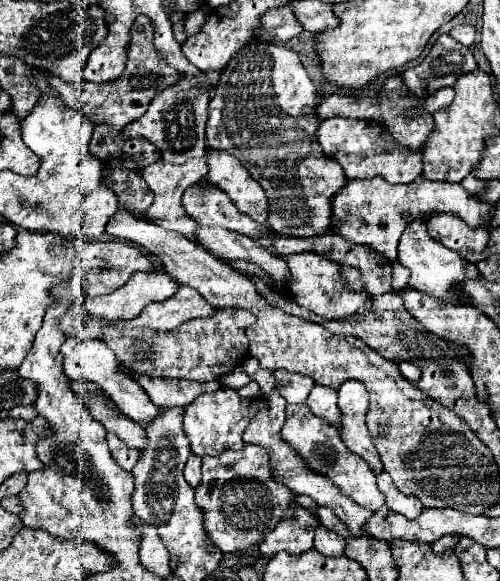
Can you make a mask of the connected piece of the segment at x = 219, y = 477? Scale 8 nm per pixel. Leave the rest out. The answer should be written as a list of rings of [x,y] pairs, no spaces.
[[[247,444],[241,452],[229,450],[215,458],[205,456],[203,458],[203,478],[201,478],[201,484],[195,488],[195,502],[203,512],[205,532],[211,536],[211,542],[221,552],[227,552],[227,554],[243,552],[243,550],[249,550],[251,546],[259,544],[263,540],[263,536],[267,532],[271,532],[277,526],[277,522],[283,518],[283,514],[287,512],[293,498],[295,498],[295,494],[271,476],[267,450],[261,446],[253,446],[253,444]]]

